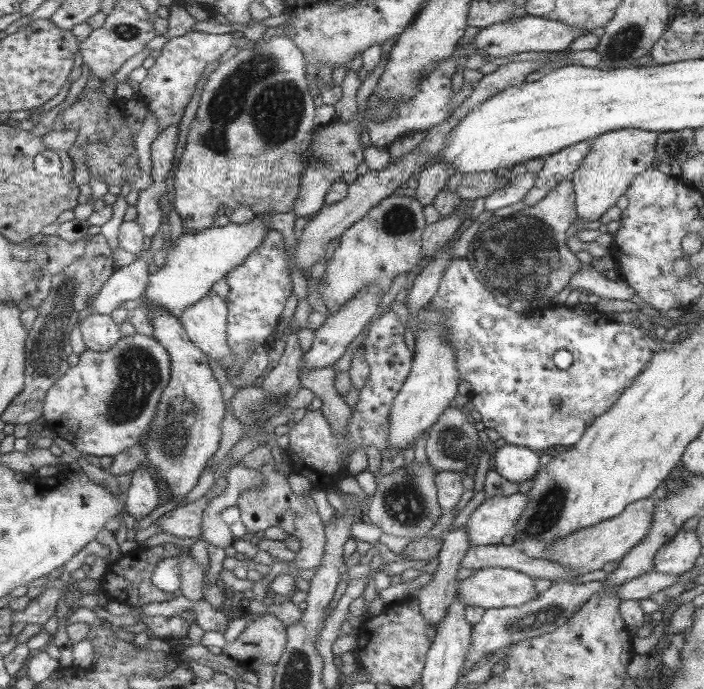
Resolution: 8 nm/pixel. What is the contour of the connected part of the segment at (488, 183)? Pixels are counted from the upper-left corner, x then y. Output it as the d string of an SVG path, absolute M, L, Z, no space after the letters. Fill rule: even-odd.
M474 172L474 174L454 173L448 177L445 188L450 192L456 192L462 200L475 201L476 198L486 198L496 189L508 183L505 177L492 172Z

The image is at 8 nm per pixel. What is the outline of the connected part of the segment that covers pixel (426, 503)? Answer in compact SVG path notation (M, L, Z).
M414 460L407 470L400 468L392 472L392 474L376 478L376 494L369 498L365 508L366 521L381 528L382 532L392 534L392 536L408 536L412 538L428 536L427 533L434 527L439 518L444 518L446 512L439 506L437 500L439 493L439 488L435 484L435 475L437 472L429 464L429 461L426 461L424 465L419 465Z

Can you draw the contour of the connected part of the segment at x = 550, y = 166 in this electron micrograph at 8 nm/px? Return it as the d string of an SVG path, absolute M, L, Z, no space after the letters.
M590 141L579 142L578 145L567 146L545 157L542 170L536 175L536 183L521 200L525 207L534 206L544 198L560 181L571 177L573 172L590 152Z

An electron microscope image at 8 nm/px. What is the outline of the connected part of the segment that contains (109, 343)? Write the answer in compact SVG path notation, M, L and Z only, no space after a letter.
M88 315L79 328L87 348L94 351L106 352L122 337L120 325L110 315Z

